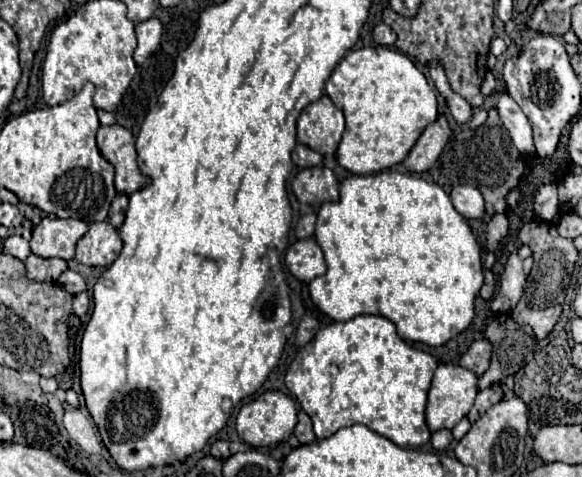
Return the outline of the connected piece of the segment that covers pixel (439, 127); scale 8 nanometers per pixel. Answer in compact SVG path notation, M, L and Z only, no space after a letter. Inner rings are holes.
M439 117L435 123L431 123L415 143L415 147L405 157L403 165L411 173L425 173L433 167L433 163L439 159L445 143L449 139L449 123L445 117Z

